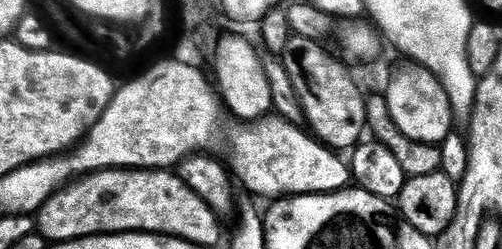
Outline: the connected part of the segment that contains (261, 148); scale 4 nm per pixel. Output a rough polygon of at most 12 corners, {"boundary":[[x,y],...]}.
{"boundary":[[266,117],[229,139],[242,188],[276,201],[350,186],[350,164]]}

